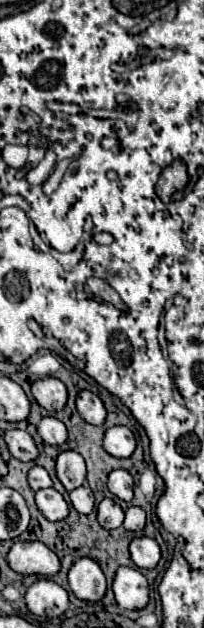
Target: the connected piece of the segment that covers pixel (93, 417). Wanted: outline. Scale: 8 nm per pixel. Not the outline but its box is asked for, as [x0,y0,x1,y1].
[76,391,106,425]

